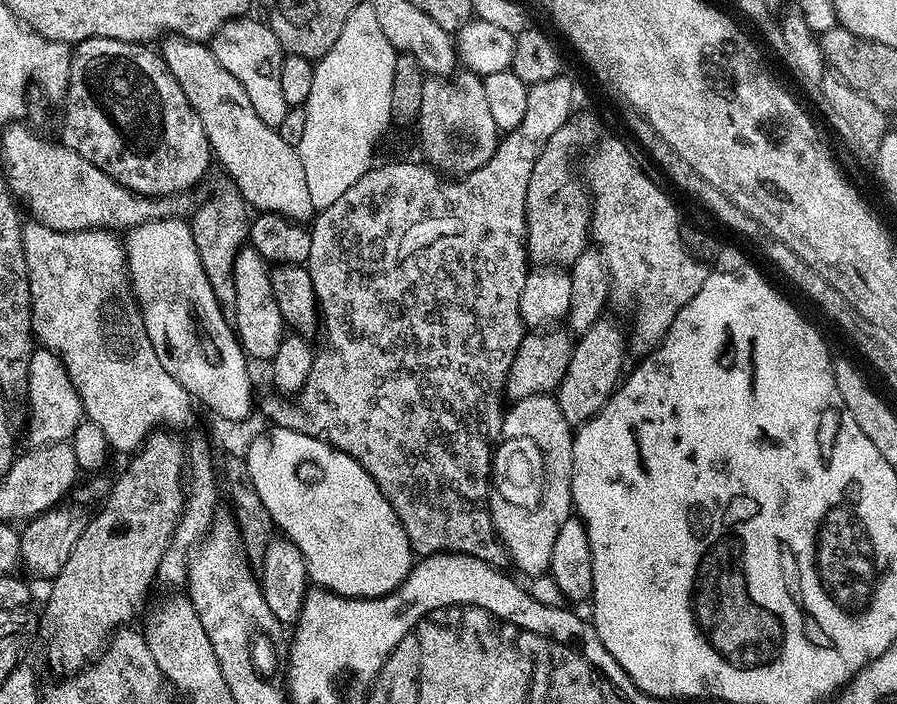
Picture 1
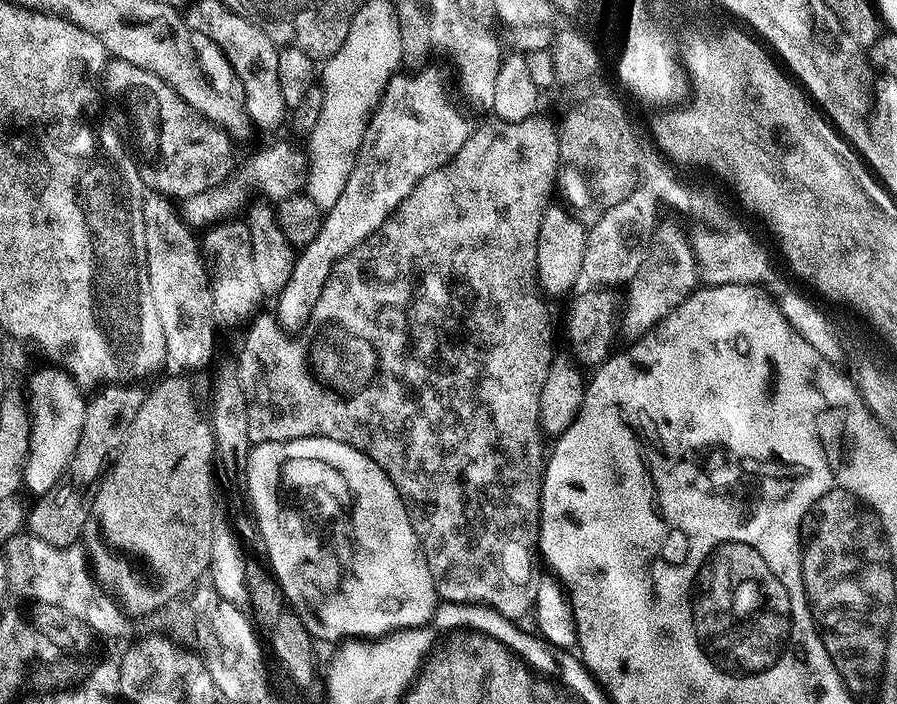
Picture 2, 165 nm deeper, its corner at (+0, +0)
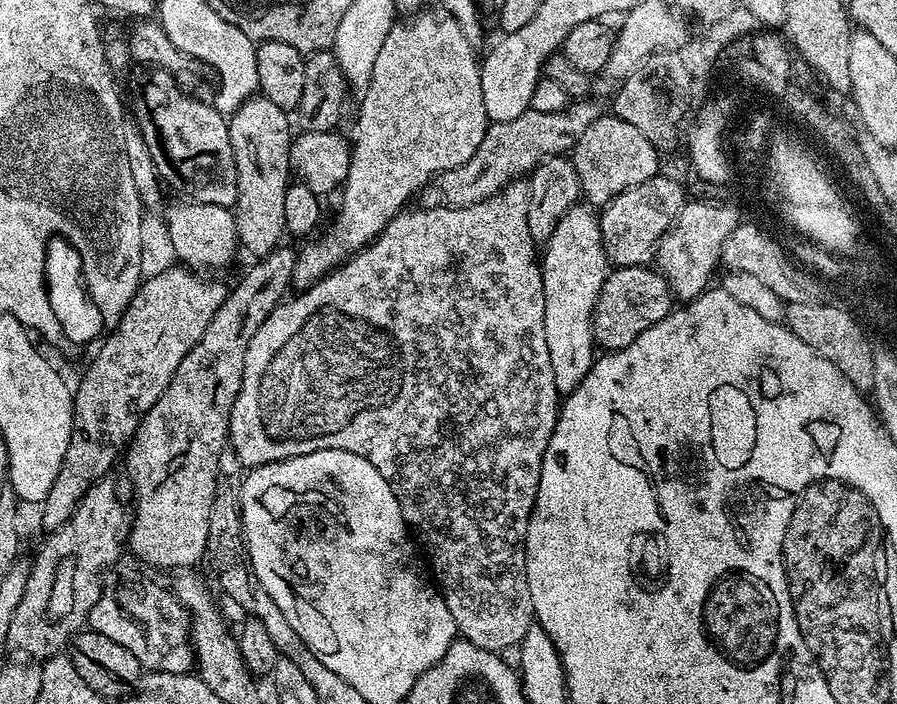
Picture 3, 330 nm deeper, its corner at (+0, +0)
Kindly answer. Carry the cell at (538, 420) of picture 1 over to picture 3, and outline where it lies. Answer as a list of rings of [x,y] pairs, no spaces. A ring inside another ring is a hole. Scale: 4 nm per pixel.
[[[578,202],[563,218],[551,239],[546,242],[542,252],[542,271],[544,273],[544,297],[546,298],[546,346],[550,349],[550,366],[554,366],[554,386],[557,392],[573,392],[586,378],[594,359],[594,341],[592,339],[592,311],[598,302],[598,294],[604,286],[604,280],[610,271],[610,261],[604,246],[604,236],[600,233],[600,216],[592,213],[587,203]]]

